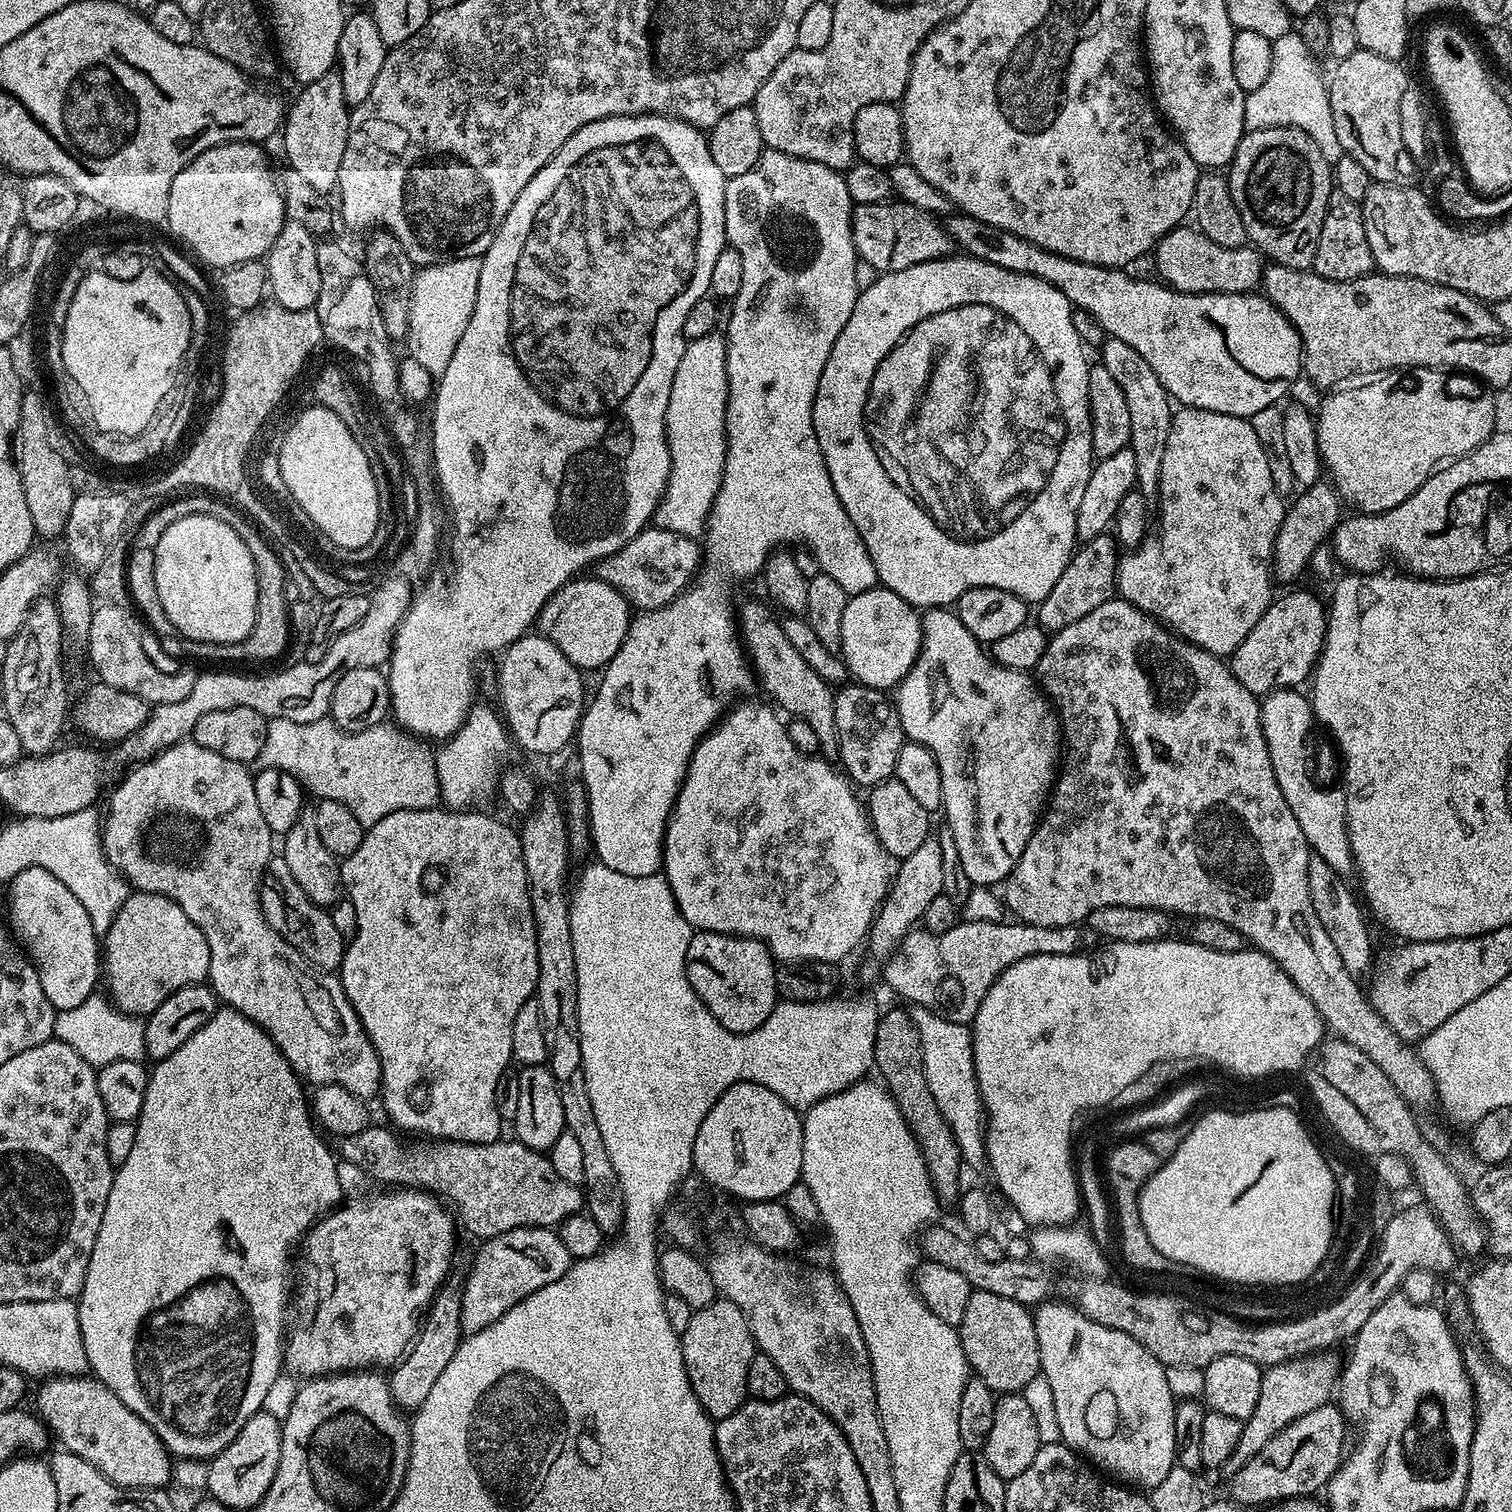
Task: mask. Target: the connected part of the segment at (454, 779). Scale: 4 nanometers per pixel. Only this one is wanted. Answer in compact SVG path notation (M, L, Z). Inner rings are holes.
M473 703L460 729L443 741L434 752L440 799L453 810L471 809L475 800L497 791L498 777L501 775L500 759L507 754L510 745L510 733L499 713L480 703Z

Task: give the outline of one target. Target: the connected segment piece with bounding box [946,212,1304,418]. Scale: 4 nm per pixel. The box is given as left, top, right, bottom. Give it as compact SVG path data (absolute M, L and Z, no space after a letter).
M961 212L951 215L946 227L948 236L965 255L1050 282L1066 295L1073 307L1090 313L1111 339L1138 350L1177 405L1251 418L1258 414L1258 410L1279 405L1279 400L1289 395L1294 381L1301 379L1304 347L1298 330L1263 295L1252 292L1177 292L1155 279L1139 280L1121 269L1099 267L1054 254Z

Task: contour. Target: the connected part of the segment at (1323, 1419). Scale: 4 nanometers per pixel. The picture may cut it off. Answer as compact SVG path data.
M1329 1402L1318 1406L1318 1410L1310 1410L1310 1414L1302 1414L1302 1418L1274 1434L1242 1470L1231 1473L1227 1495L1232 1503L1241 1506L1315 1497L1319 1488L1320 1491L1327 1489L1330 1478L1345 1460L1344 1439L1348 1432L1350 1425L1335 1403Z

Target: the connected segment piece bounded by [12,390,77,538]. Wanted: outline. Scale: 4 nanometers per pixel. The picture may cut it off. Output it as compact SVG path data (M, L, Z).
M25 391L22 398L18 426L12 436L12 460L22 478L22 494L26 494L26 506L30 510L37 537L60 538L64 535L64 527L70 518L70 506L74 506L77 494L71 485L71 467L55 449L54 429L48 425L44 400L34 391Z

